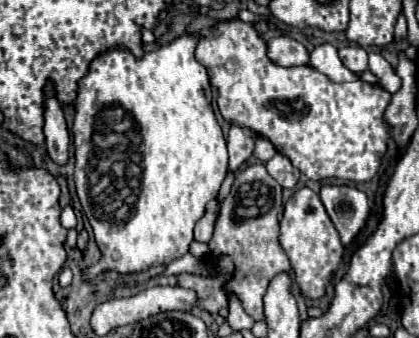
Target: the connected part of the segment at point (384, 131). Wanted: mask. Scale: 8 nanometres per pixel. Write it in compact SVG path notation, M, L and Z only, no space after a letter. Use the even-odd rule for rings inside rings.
M237 19L221 21L209 31L217 31L217 35L201 35L195 57L205 65L211 85L217 87L217 105L229 125L251 129L259 137L269 139L281 155L289 157L291 163L313 181L333 177L369 181L377 173L389 139L389 127L383 123L383 111L391 99L389 91L381 85L369 85L359 79L351 83L333 83L327 75L309 65L281 67L267 57L267 43L251 23Z

